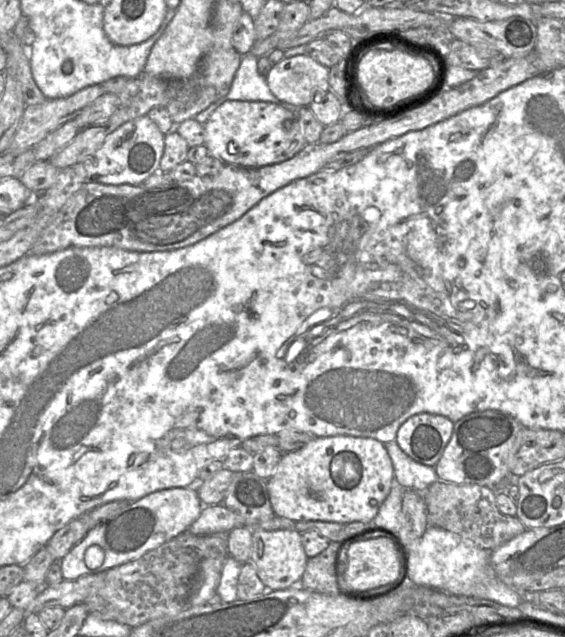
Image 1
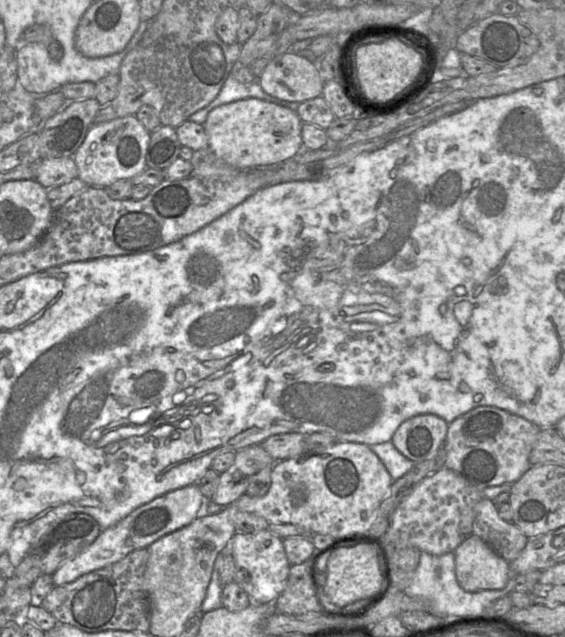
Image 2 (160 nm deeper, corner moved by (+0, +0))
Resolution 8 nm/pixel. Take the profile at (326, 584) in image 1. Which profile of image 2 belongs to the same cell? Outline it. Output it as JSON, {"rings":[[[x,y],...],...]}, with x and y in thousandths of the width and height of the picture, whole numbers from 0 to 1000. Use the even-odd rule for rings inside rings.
{"rings":[[[558,862],[545,879],[515,889],[508,918],[485,947],[490,962],[535,965],[547,961],[572,959],[554,909],[552,881],[563,867],[565,863]]]}

